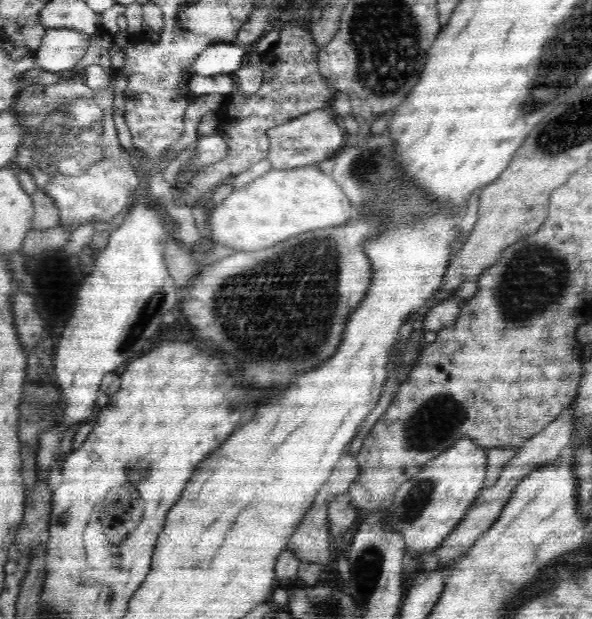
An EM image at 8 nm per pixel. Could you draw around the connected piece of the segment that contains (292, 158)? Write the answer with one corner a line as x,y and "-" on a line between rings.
330,106
321,107
311,113
293,118
284,124
273,126
265,133
269,138
269,151
267,152
266,157
272,164
271,168
278,168
278,170
308,166
308,164
314,164
314,162
320,162
320,160
331,158
344,146
347,137
347,134
341,128
339,121
336,120
336,117
334,117
333,113
330,111

